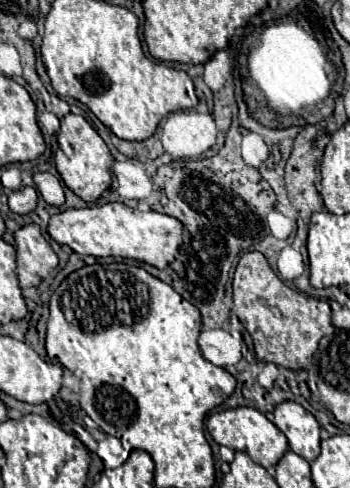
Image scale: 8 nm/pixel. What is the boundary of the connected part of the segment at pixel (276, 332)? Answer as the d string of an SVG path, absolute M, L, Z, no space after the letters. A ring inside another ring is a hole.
M245 252L235 268L233 312L251 334L257 358L289 370L309 368L319 340L333 332L329 304L285 286L261 252Z

